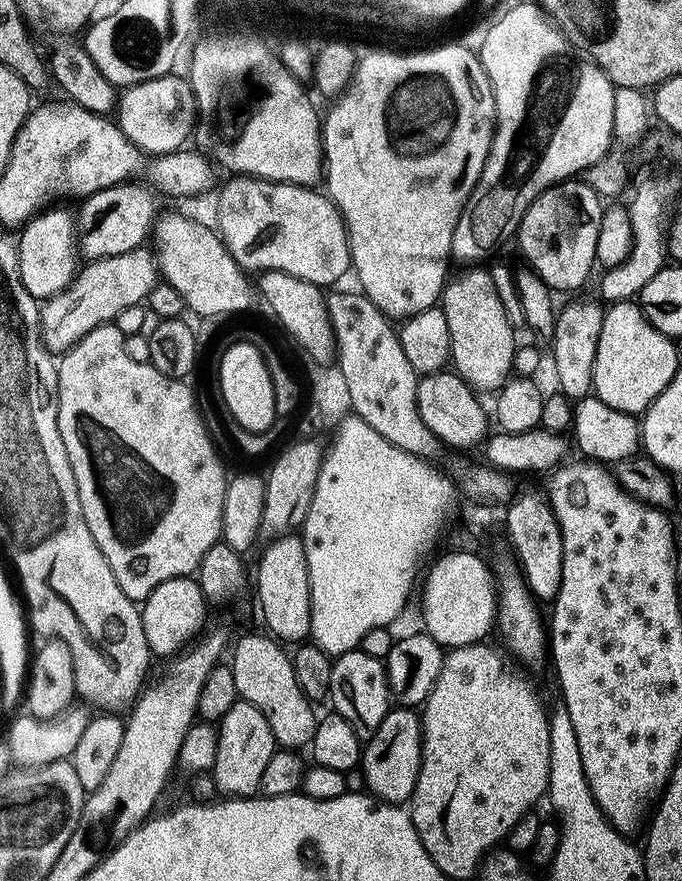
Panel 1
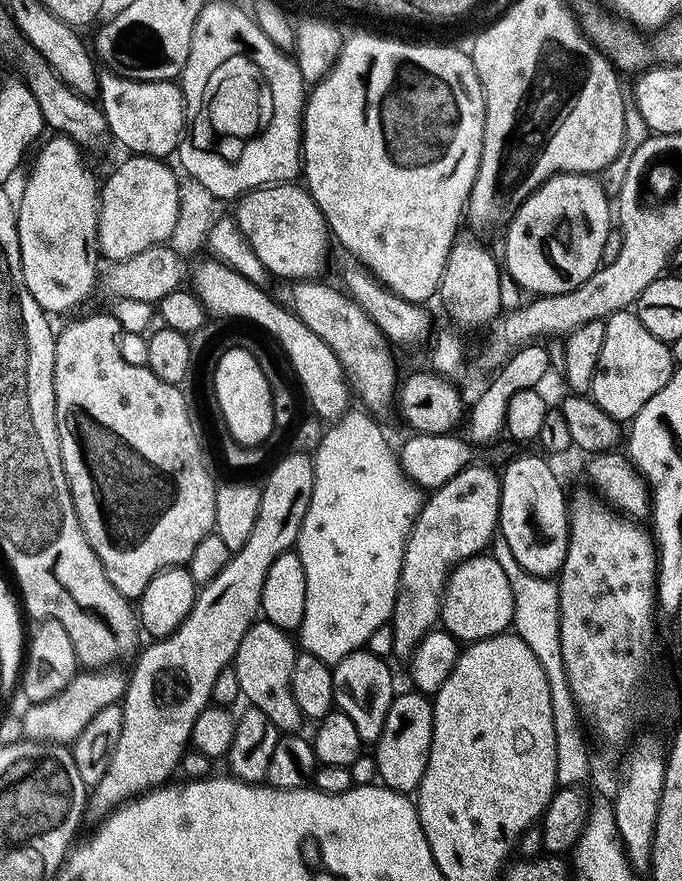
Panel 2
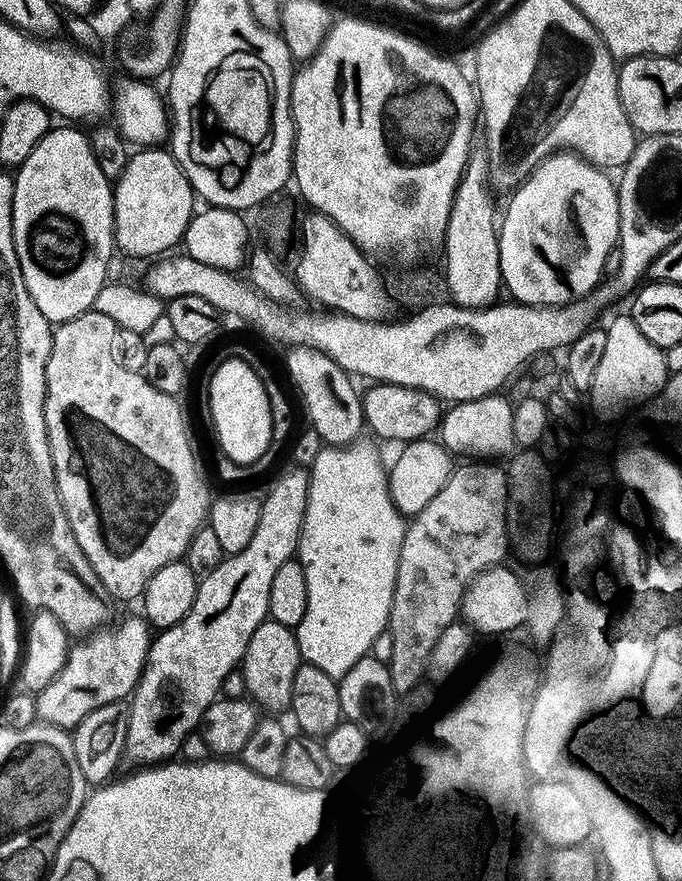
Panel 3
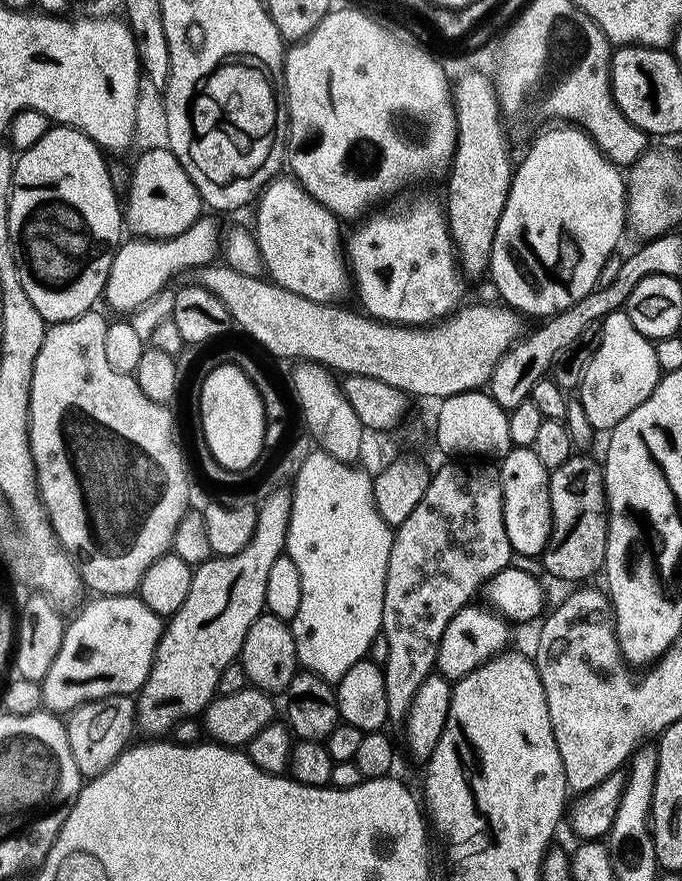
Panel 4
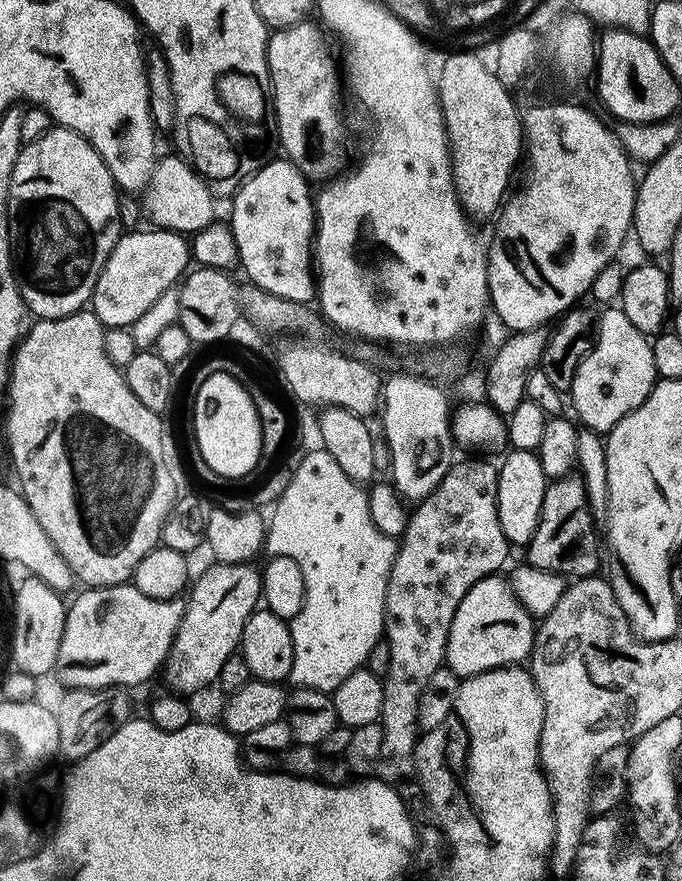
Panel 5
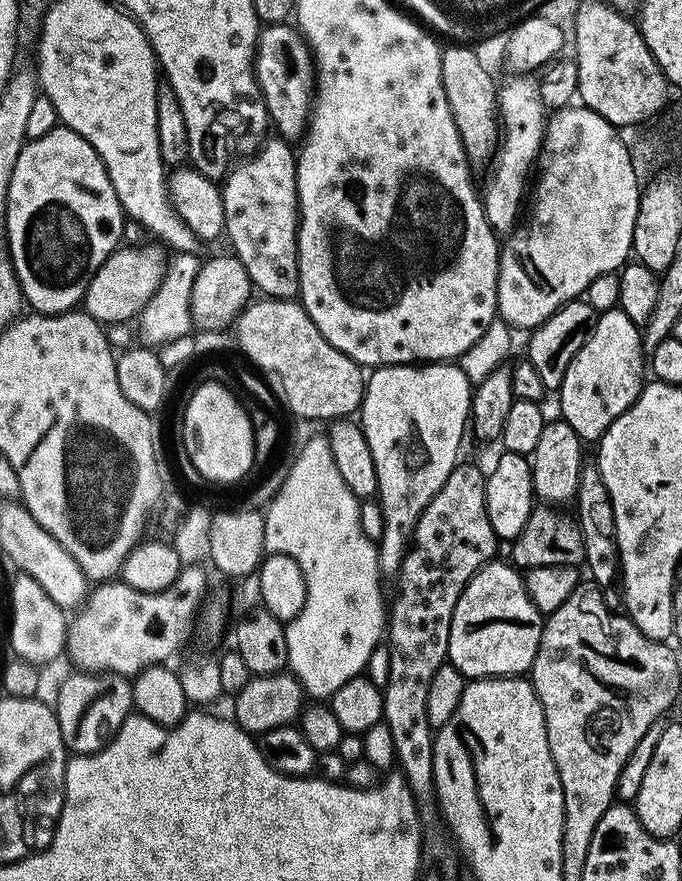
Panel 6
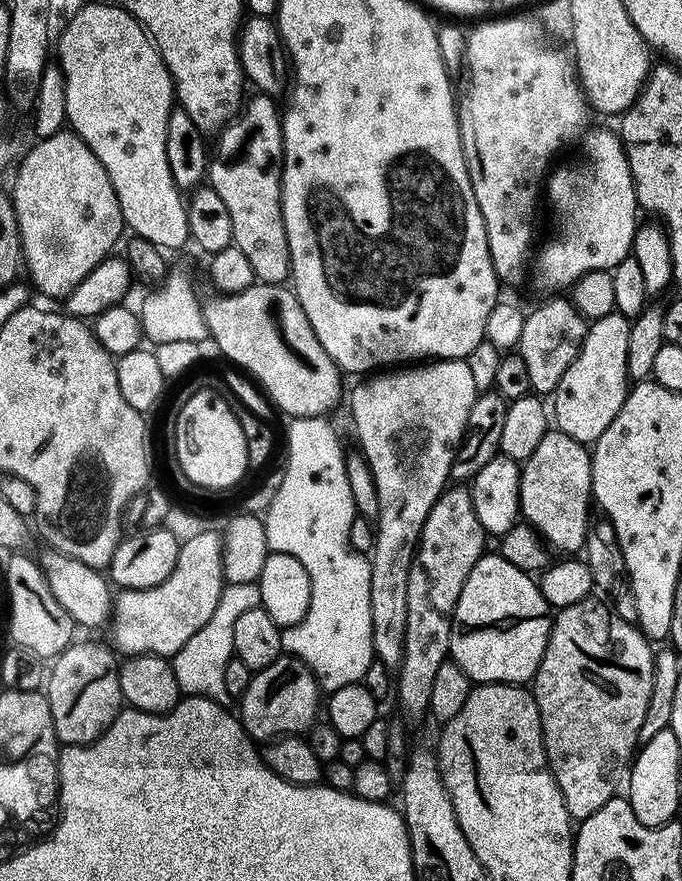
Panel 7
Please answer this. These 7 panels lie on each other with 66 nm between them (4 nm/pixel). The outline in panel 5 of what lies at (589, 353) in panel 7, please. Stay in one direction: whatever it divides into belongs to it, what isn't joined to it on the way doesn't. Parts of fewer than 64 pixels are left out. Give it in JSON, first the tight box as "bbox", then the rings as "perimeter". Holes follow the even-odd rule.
{"bbox":[572,306,658,434],"perimeter":[[[608,306],[599,313],[592,349],[580,360],[572,374],[572,408],[583,427],[607,434],[626,414],[638,410],[652,393],[658,379],[654,370],[652,342],[638,330],[619,306]]]}

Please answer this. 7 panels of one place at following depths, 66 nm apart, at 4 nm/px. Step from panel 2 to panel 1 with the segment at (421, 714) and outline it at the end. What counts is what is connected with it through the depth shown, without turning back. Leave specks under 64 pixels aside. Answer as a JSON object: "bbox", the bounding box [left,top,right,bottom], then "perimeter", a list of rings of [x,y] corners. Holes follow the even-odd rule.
{"bbox":[359,706,420,806],"perimeter":[[[392,706],[381,725],[363,745],[359,765],[365,789],[386,804],[404,806],[412,799],[420,769],[420,712],[412,706]]]}

